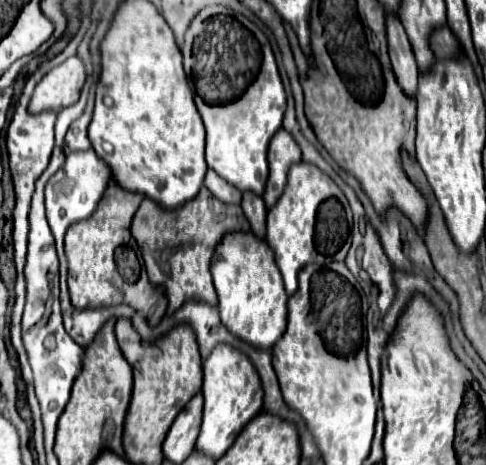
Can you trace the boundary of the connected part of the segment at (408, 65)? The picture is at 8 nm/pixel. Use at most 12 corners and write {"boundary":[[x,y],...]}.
{"boundary":[[387,19],[395,79],[415,97],[419,69],[405,29]]}

